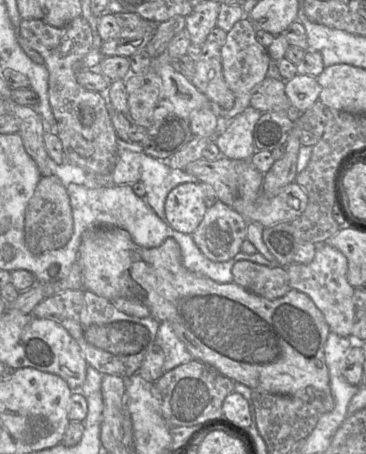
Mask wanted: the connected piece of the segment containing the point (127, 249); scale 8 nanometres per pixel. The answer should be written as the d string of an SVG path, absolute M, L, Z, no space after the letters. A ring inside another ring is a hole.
M112 226L87 229L81 237L77 261L81 266L84 289L110 301L128 298L143 303L148 307L150 316L159 322L170 323L194 359L252 390L299 398L313 406L319 415L333 409L334 400L324 356L330 328L322 312L305 293L291 289L284 296L270 300L233 281L215 282L183 265L180 246L173 238L167 238L158 247L145 248L136 244L127 230Z

